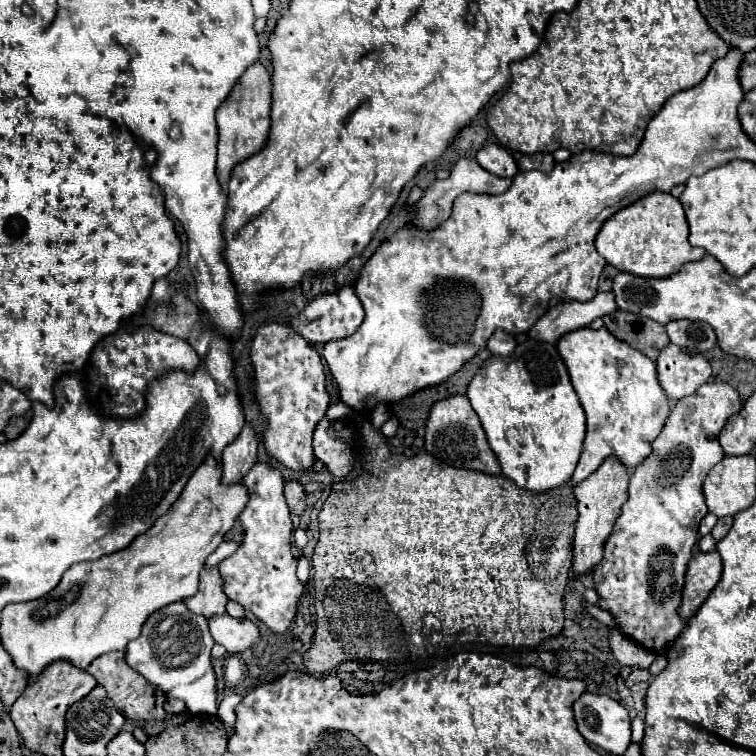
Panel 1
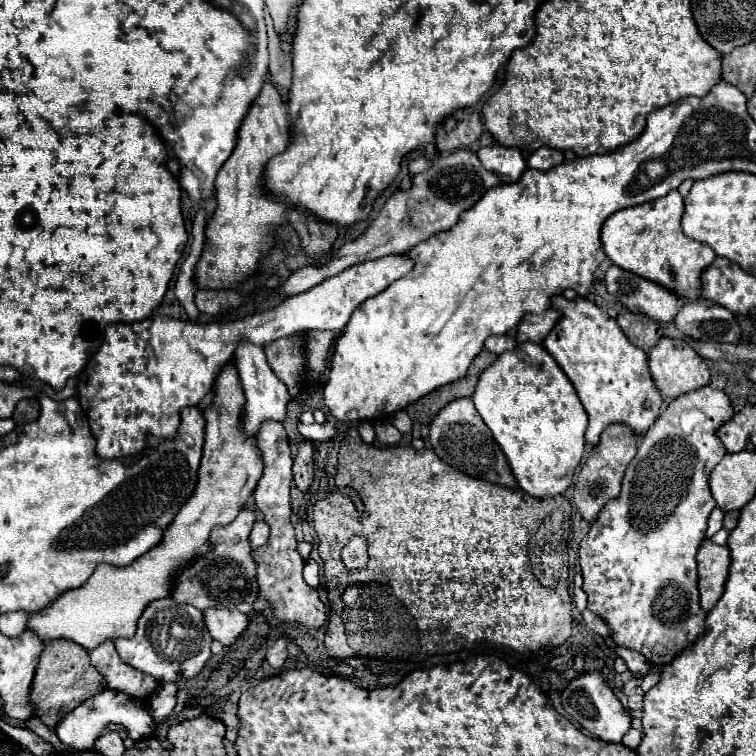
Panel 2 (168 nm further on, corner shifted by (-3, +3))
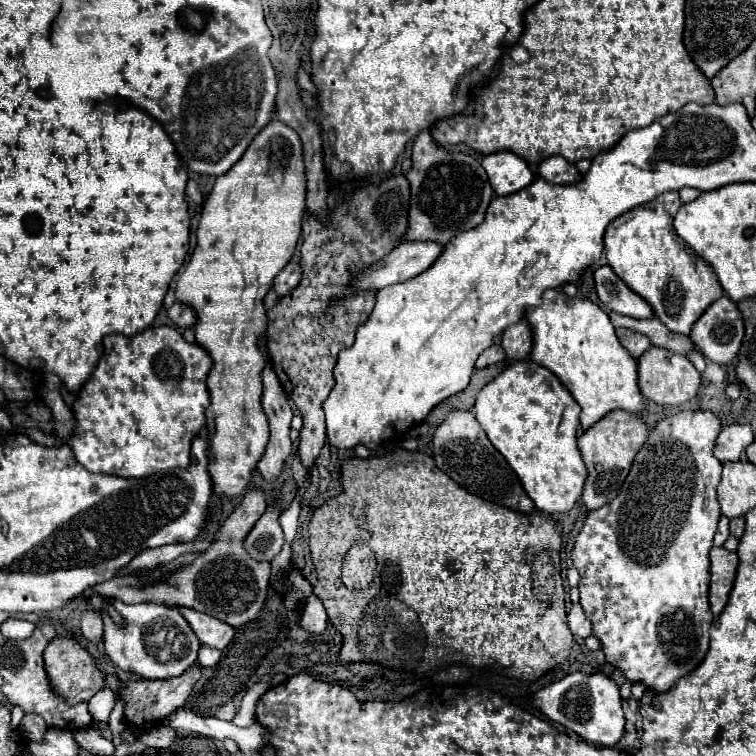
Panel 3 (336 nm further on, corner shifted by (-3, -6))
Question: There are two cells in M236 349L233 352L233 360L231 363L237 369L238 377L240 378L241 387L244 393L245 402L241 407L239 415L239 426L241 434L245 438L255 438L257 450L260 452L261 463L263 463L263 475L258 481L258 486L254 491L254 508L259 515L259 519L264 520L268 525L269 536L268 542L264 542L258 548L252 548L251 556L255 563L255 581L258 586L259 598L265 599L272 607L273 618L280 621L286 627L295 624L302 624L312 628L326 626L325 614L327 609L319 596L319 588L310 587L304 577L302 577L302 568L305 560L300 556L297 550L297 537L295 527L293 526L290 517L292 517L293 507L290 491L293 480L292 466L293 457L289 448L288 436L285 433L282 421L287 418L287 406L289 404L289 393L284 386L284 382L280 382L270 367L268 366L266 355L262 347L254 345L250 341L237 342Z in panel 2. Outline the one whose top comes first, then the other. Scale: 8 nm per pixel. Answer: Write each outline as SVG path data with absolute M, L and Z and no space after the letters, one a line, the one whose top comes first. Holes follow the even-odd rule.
M245 340L237 342L235 346L236 349L233 352L231 363L237 369L245 398L239 415L239 426L241 434L245 438L251 439L259 435L260 427L263 427L264 423L282 422L287 418L289 393L286 386L284 386L284 382L280 382L280 379L277 379L272 369L268 366L262 347Z
M269 422L260 427L259 435L256 435L255 438L257 450L260 452L261 463L263 463L263 475L254 491L253 506L259 515L259 519L264 520L264 523L269 528L268 542L264 542L258 548L252 548L251 556L253 563L255 563L255 581L258 586L259 598L265 599L274 609L273 618L276 618L286 627L302 624L317 628L326 626L325 614L327 609L320 599L319 588L310 587L302 577L305 560L298 553L295 527L290 520L293 514L292 499L290 498L290 485L292 485L293 480L293 457L289 448L289 438L286 435L282 422Z

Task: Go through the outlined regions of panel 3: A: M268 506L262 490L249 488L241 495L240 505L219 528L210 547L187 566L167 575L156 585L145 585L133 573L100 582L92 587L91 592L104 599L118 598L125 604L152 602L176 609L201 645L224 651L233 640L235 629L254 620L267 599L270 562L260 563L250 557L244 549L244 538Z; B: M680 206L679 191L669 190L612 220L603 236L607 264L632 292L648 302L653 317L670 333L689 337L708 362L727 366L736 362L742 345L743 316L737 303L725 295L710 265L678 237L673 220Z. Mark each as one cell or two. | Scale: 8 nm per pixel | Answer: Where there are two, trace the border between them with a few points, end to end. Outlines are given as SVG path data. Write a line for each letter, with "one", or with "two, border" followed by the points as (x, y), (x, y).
A: two, border (164, 604), (183, 605), (198, 609), (218, 617), (235, 628)
B: two, border (724, 295), (722, 294), (718, 297), (693, 323), (689, 336)

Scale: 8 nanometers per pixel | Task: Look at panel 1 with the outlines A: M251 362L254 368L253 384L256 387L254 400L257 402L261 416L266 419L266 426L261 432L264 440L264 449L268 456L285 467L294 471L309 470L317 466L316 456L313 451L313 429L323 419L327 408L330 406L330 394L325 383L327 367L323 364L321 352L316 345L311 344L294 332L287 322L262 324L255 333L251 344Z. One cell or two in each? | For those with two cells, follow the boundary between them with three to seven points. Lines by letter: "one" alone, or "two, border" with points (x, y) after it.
A: one

